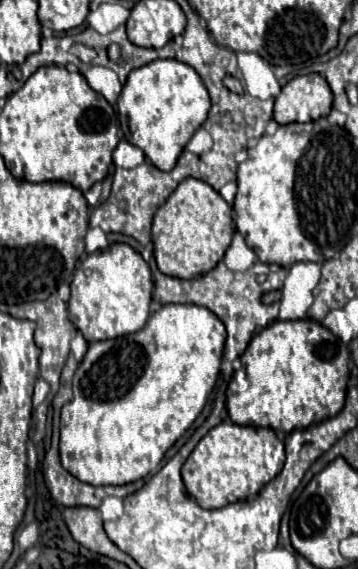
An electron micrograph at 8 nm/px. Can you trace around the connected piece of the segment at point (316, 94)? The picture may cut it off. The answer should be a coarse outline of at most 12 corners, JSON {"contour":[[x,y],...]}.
{"contour":[[297,76],[281,88],[277,124],[329,116],[323,76]]}

